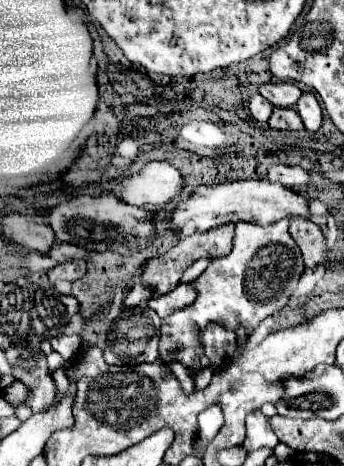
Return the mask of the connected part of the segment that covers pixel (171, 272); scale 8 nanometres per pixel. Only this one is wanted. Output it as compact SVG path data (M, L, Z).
M224 224L224 226L218 226L218 228L212 228L208 232L196 232L192 236L182 236L180 242L176 246L172 246L166 254L158 256L158 258L152 258L148 264L146 264L146 270L142 272L140 280L142 282L148 282L152 288L156 288L158 294L168 294L172 292L178 282L180 282L180 276L184 274L184 270L194 264L196 260L200 258L220 258L220 256L226 256L230 254L232 250L232 236L234 236L234 224Z

